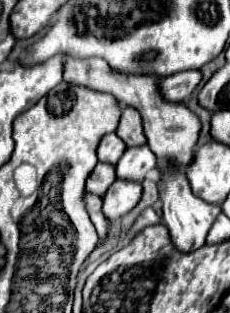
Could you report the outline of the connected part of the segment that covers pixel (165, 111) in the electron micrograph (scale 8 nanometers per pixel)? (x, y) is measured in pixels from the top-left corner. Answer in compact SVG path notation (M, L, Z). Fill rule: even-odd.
M67 57L65 61L65 73L63 79L67 83L79 83L87 85L95 91L105 91L113 93L121 105L131 105L135 107L143 121L145 121L145 137L149 149L157 157L157 167L161 165L173 165L173 167L187 167L191 165L195 157L195 145L199 139L201 131L201 121L199 117L185 105L185 103L171 103L159 95L159 75L137 75L137 73L121 73L101 57L89 57L89 59L73 59Z

